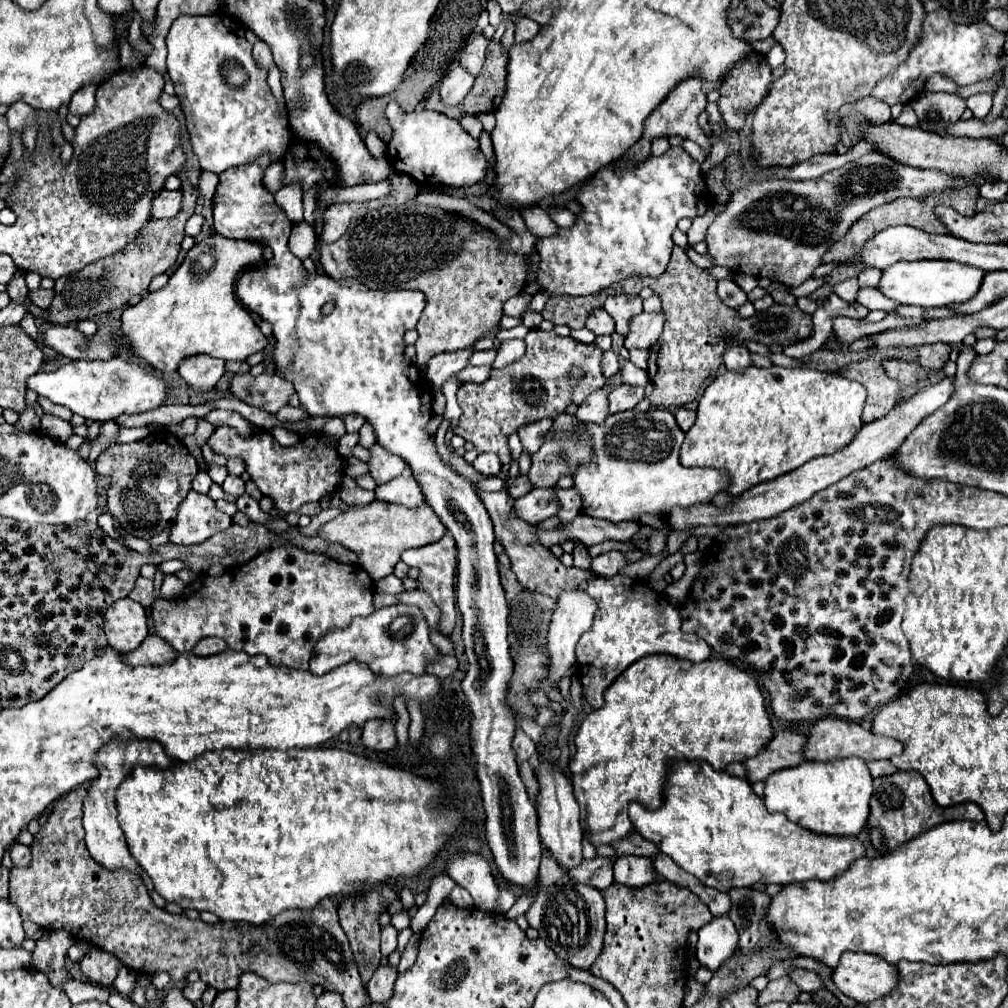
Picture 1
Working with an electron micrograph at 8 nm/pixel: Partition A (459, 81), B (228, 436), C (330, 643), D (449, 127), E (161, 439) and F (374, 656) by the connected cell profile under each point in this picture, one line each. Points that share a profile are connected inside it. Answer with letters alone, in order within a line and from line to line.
A
B
C F
D
E

